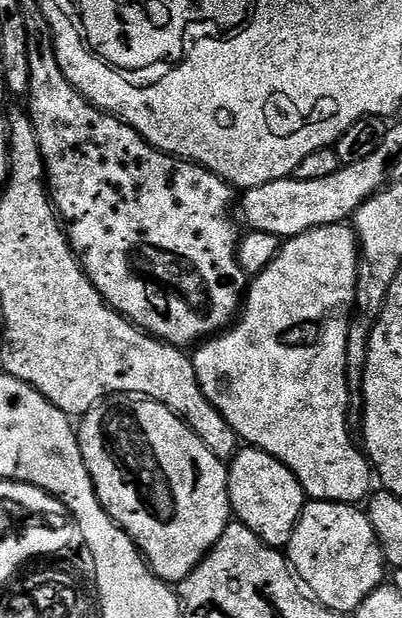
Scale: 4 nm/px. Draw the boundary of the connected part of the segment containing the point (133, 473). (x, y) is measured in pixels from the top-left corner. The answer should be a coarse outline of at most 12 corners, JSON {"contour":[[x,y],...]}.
{"contour":[[111,397],[77,433],[100,505],[181,583],[232,522],[178,412]]}

